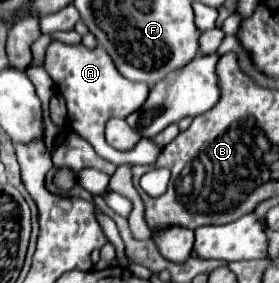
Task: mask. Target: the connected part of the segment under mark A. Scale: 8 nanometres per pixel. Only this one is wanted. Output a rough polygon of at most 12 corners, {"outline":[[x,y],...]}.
{"outline":[[52,41],[44,63],[70,127],[115,165],[152,165],[161,148],[142,137],[127,152],[104,141],[110,117],[148,99],[108,53]]}

